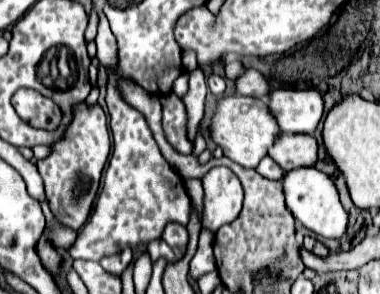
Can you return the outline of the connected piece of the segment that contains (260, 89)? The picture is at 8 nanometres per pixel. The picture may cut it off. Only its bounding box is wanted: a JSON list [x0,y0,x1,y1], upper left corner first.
[236,68,272,98]

